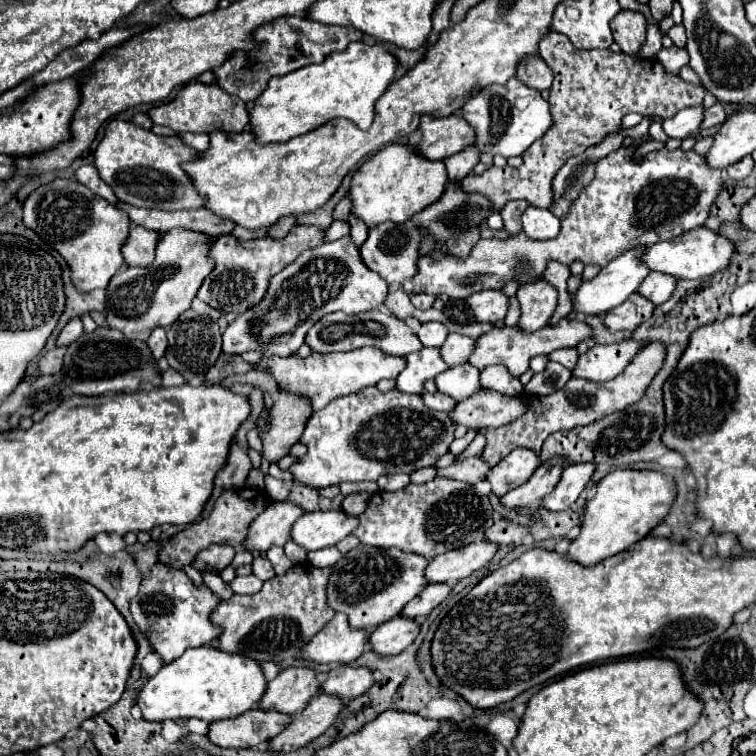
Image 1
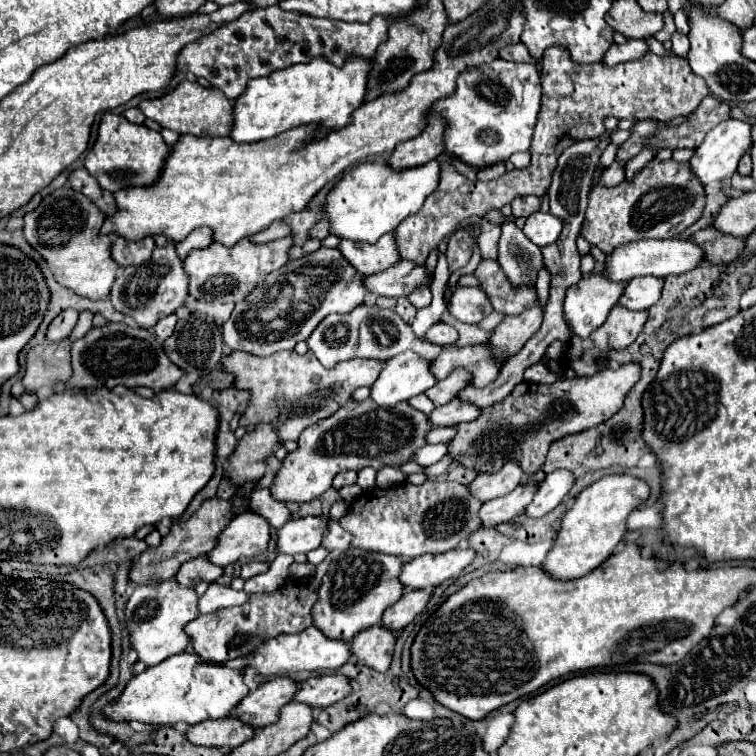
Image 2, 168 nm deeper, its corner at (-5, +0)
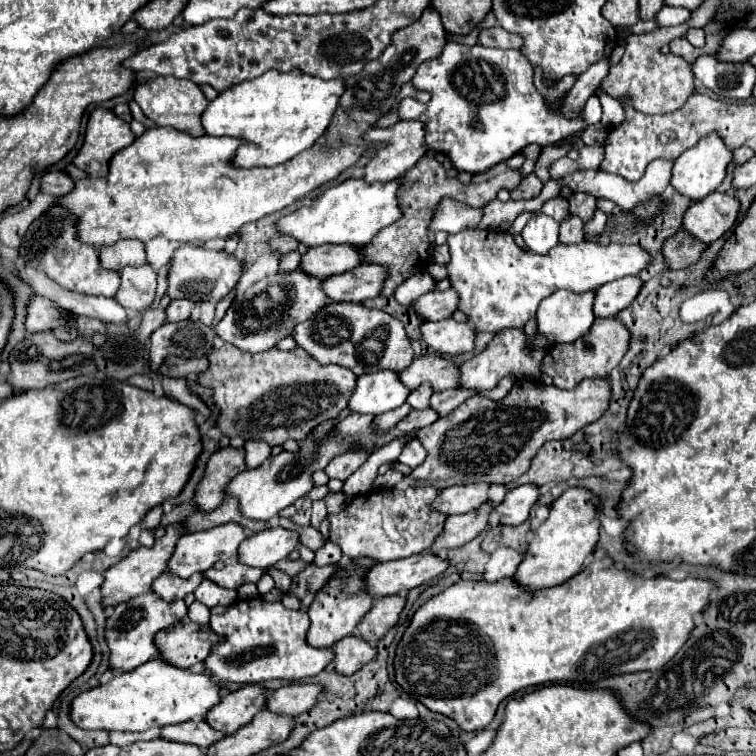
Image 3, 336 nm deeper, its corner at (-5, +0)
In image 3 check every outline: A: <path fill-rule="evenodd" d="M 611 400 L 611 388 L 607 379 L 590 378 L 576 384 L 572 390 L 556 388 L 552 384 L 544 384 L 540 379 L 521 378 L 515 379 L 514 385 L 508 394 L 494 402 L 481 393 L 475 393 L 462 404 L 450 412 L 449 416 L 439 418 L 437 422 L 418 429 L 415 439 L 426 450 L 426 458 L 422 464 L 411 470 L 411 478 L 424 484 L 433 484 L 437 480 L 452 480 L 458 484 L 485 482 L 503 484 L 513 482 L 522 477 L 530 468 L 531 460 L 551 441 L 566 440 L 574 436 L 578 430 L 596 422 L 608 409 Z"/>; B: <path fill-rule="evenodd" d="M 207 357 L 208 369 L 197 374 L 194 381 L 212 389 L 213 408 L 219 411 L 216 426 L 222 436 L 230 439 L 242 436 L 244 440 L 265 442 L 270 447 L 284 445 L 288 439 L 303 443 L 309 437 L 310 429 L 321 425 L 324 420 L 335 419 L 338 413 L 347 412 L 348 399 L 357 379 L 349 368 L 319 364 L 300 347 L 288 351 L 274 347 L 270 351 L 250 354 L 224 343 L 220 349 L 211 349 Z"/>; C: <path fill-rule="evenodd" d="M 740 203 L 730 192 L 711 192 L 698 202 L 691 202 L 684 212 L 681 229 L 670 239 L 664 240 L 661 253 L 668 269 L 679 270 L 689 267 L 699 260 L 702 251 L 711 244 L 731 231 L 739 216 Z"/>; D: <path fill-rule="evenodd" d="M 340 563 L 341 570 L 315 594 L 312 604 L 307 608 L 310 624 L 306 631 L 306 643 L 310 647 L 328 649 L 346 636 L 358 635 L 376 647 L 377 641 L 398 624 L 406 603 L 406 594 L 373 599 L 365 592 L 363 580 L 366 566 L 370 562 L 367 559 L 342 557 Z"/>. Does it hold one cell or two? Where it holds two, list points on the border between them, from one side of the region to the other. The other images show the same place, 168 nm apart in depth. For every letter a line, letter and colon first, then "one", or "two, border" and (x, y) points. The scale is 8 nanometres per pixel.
A: one
B: one
C: two, border (681, 229), (694, 236), (706, 245)
D: two, border (373, 599), (369, 609), (356, 624), (355, 634)

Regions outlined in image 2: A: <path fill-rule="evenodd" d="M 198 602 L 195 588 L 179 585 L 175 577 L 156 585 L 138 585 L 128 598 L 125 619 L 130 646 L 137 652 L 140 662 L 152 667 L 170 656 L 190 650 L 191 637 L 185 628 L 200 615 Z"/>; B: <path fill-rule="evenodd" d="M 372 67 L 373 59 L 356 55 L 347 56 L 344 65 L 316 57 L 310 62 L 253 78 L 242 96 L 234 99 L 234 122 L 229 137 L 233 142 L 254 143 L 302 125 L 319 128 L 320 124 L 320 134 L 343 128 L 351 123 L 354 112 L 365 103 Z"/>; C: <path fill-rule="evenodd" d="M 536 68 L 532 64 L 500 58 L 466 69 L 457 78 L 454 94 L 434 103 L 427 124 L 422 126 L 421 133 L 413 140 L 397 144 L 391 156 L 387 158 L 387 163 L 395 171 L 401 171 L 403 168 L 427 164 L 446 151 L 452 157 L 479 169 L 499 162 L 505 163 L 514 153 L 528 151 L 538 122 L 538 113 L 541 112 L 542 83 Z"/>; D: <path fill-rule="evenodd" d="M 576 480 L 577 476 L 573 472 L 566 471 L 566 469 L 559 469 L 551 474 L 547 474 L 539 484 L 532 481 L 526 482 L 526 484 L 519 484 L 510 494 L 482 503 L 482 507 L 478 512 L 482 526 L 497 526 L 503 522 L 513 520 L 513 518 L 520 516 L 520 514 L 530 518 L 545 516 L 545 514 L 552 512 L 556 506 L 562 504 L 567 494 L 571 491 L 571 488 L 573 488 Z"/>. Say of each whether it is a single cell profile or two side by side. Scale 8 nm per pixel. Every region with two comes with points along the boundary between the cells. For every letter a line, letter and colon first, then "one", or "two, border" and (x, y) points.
A: one
B: one
C: two, border (432, 112), (436, 112), (445, 121), (442, 145), (446, 150)
D: two, border (538, 484), (533, 497), (523, 512), (524, 514)

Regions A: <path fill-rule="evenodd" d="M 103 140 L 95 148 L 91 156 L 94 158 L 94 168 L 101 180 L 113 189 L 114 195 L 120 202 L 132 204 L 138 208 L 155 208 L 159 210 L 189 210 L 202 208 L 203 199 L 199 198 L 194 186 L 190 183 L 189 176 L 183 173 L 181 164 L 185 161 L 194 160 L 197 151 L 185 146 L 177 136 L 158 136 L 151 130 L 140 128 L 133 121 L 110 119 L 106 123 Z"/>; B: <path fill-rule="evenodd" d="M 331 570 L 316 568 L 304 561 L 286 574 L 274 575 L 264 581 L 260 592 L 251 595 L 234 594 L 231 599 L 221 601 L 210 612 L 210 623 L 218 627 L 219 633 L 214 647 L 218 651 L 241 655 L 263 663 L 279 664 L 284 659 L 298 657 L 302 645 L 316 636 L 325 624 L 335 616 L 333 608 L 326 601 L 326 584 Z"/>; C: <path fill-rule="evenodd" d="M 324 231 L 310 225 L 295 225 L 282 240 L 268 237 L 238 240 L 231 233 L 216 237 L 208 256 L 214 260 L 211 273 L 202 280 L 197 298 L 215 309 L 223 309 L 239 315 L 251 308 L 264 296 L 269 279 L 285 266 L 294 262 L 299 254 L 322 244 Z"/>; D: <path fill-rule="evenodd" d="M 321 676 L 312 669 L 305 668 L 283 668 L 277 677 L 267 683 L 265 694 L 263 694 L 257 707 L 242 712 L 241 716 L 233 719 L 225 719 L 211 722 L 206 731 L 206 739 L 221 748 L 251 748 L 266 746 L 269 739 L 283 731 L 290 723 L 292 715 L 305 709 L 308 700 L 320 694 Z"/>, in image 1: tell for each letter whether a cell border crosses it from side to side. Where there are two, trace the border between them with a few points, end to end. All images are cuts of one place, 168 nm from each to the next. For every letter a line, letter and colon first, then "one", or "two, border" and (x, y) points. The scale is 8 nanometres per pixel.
A: one
B: one
C: one
D: two, border (257, 707), (274, 710), (291, 715)

